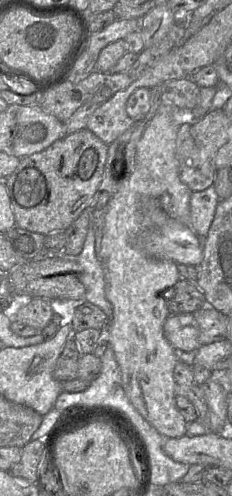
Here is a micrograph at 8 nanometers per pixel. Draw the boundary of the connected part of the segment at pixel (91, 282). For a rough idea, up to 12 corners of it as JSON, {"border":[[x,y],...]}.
{"border":[[90,225],[77,262],[85,273],[85,300],[107,315],[113,309],[105,292],[104,270]]}

